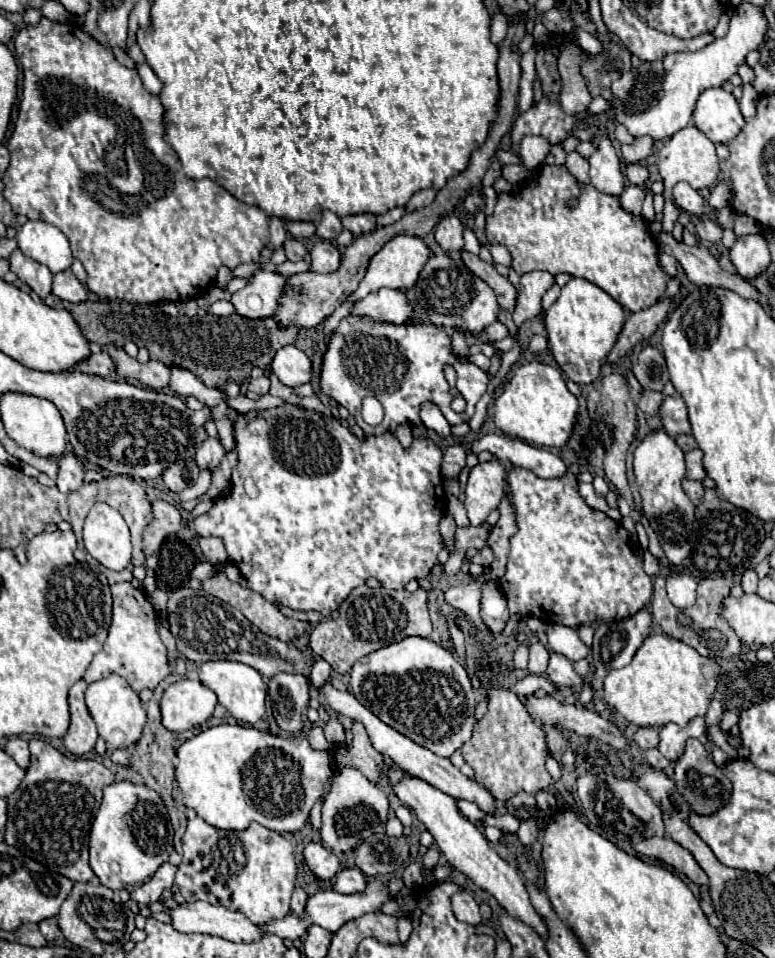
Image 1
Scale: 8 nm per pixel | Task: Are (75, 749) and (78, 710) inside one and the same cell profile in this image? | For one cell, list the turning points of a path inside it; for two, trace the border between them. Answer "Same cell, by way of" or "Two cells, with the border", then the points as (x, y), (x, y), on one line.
Same cell, by way of (80, 730)

